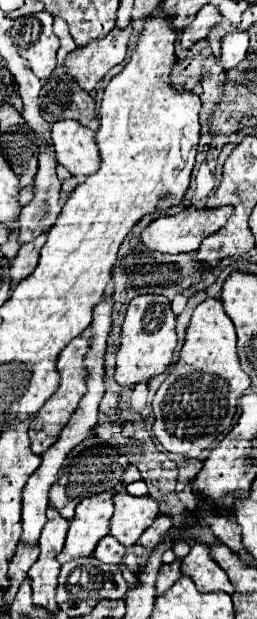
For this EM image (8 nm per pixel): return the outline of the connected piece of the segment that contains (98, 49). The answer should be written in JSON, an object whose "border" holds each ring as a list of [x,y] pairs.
{"border":[[[127,26],[125,30],[113,28],[101,42],[73,50],[63,62],[67,74],[73,76],[83,90],[91,92],[113,66],[125,60],[131,32],[131,26]]]}

